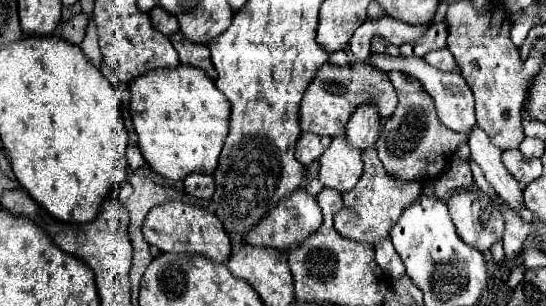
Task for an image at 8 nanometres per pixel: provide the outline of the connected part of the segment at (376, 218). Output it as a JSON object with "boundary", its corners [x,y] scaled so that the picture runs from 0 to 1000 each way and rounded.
{"boundary":[[[674,480],[674,493],[663,493],[663,526],[667,526],[667,565],[652,611],[637,631],[630,631],[630,676],[623,696],[612,703],[612,742],[623,768],[652,788],[670,788],[670,794],[696,794],[700,781],[711,775],[718,735],[729,722],[733,696],[773,631],[769,592],[744,598],[740,585],[718,585],[707,559],[703,539],[692,520],[689,480]]]}

